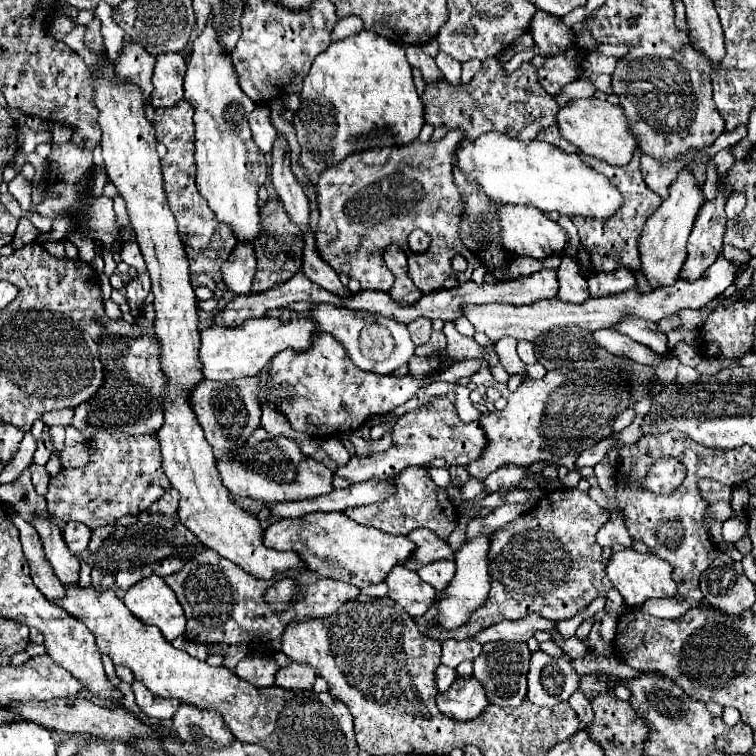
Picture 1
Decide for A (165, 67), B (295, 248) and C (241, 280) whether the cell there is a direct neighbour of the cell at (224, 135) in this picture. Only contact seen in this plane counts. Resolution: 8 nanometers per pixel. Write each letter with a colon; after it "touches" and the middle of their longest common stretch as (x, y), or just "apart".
A: touches (182, 80)
B: touches (261, 225)
C: touches (245, 242)

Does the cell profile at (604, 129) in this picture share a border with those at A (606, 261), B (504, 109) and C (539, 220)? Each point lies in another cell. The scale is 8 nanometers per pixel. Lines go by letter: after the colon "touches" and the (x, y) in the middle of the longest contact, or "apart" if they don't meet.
A: touches (605, 162)
B: touches (556, 116)
C: apart

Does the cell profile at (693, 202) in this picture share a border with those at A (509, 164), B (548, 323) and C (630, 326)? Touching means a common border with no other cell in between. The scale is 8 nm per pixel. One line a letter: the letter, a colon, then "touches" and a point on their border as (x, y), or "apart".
A: apart
B: touches (666, 285)
C: apart

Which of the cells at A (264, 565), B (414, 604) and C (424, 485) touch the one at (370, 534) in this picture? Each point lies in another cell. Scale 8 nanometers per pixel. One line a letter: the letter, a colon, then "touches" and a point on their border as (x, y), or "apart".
A: touches (281, 550)
B: touches (392, 569)
C: touches (373, 526)

